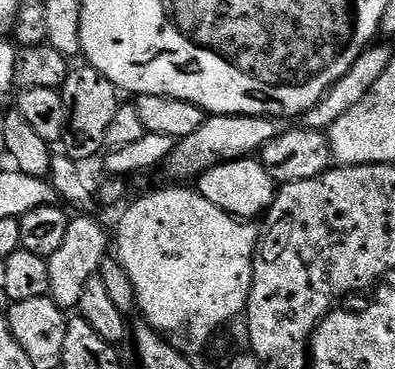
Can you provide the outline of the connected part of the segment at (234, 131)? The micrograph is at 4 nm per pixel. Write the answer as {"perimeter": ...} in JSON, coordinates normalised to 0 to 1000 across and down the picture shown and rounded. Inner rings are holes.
{"perimeter":[[[532,312],[516,339],[486,360],[486,371],[443,385],[441,409],[415,444],[415,463],[441,491],[489,488],[544,442],[567,442],[575,431],[620,431],[661,412],[663,396],[709,371],[716,352],[716,325],[681,322],[676,312]]]}

